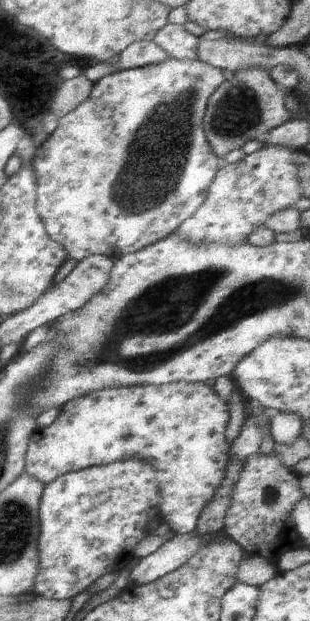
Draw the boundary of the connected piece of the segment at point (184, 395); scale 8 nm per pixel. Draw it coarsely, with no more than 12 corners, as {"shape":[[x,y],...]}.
{"shape":[[205,382],[95,390],[36,428],[48,484],[139,458],[163,521],[196,530],[226,476],[227,402]]}

